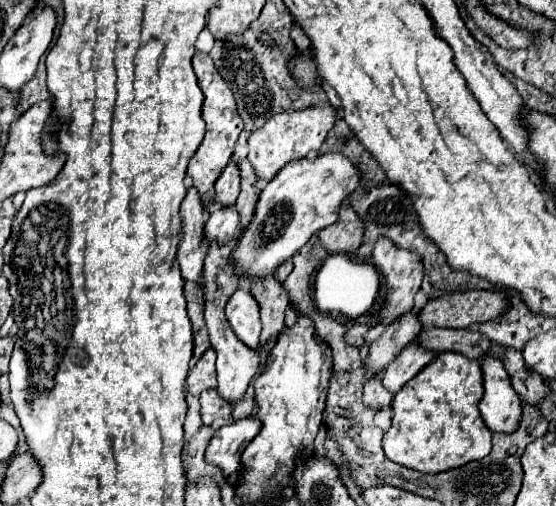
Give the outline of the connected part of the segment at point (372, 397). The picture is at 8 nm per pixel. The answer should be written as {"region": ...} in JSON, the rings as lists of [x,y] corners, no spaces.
{"region":[[[383,372],[375,374],[373,378],[367,380],[365,384],[365,390],[363,390],[363,400],[367,406],[373,406],[373,408],[387,408],[393,400],[393,392],[389,392],[383,384],[381,384],[381,378],[383,378]]]}

